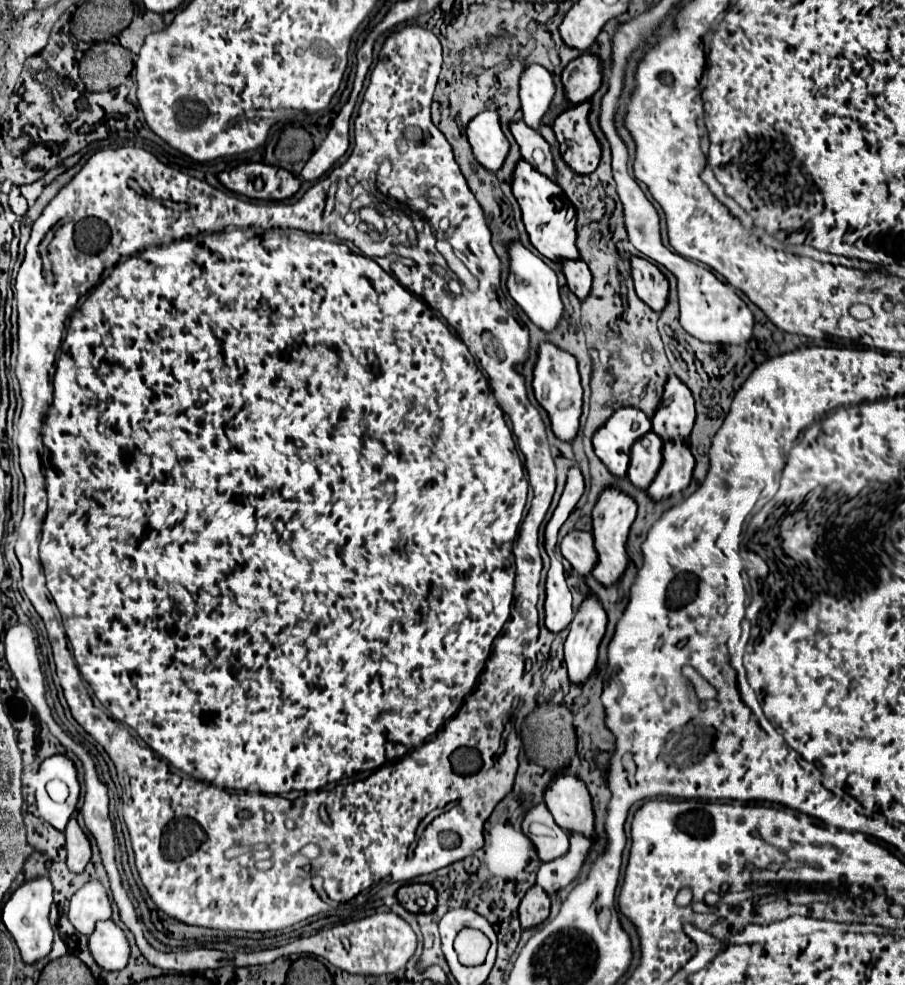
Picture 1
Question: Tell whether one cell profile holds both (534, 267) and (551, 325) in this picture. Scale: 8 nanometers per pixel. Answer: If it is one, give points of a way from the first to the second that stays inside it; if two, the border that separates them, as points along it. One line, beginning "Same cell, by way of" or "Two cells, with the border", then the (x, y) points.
Same cell, by way of (542, 296)

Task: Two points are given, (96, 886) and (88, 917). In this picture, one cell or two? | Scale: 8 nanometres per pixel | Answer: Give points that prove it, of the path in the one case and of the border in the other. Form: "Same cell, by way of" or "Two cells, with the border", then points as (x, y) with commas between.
Same cell, by way of (94, 902)

